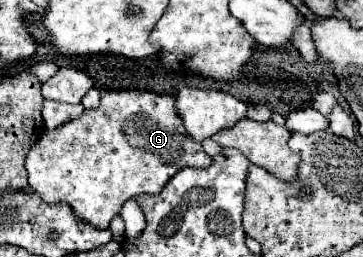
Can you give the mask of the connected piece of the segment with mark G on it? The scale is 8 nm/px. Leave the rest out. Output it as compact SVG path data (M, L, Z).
M109 90L101 104L79 118L45 130L27 154L29 188L45 202L65 200L77 218L105 228L121 206L139 194L157 194L181 168L205 168L211 158L201 144L193 144L173 112L173 96L155 92Z

